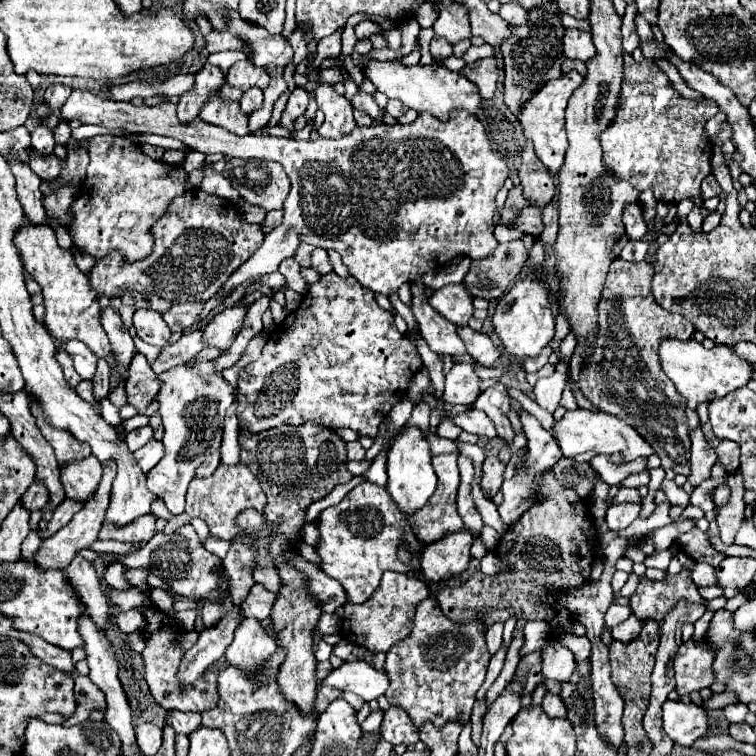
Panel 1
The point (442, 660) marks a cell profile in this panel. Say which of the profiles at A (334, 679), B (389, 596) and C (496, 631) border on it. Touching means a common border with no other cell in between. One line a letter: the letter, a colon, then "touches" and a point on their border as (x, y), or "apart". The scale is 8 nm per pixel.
A: touches (388, 679)
B: touches (412, 624)
C: touches (485, 642)

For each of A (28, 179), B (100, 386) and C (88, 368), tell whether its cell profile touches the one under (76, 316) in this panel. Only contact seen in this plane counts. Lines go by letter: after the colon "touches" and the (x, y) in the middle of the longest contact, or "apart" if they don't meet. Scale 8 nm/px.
A: touches (35, 224)
B: touches (106, 363)
C: touches (85, 346)

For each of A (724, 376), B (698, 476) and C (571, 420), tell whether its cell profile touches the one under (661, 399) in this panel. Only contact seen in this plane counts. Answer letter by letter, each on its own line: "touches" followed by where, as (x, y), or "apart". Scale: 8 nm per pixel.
A: touches (664, 370)
B: touches (689, 452)
C: touches (632, 427)

